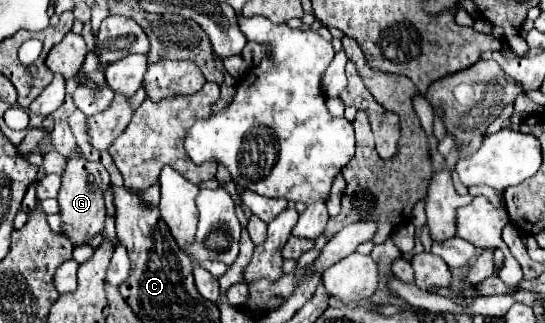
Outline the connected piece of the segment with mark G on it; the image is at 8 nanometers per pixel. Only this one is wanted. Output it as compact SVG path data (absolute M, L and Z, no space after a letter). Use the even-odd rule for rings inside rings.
M74 154L66 158L66 168L62 174L62 188L58 194L60 202L60 216L62 216L62 228L64 234L70 238L72 244L84 244L90 236L102 232L104 228L104 192L110 188L110 174L100 162L90 162L82 158L82 154ZM92 176L92 180L88 180Z

